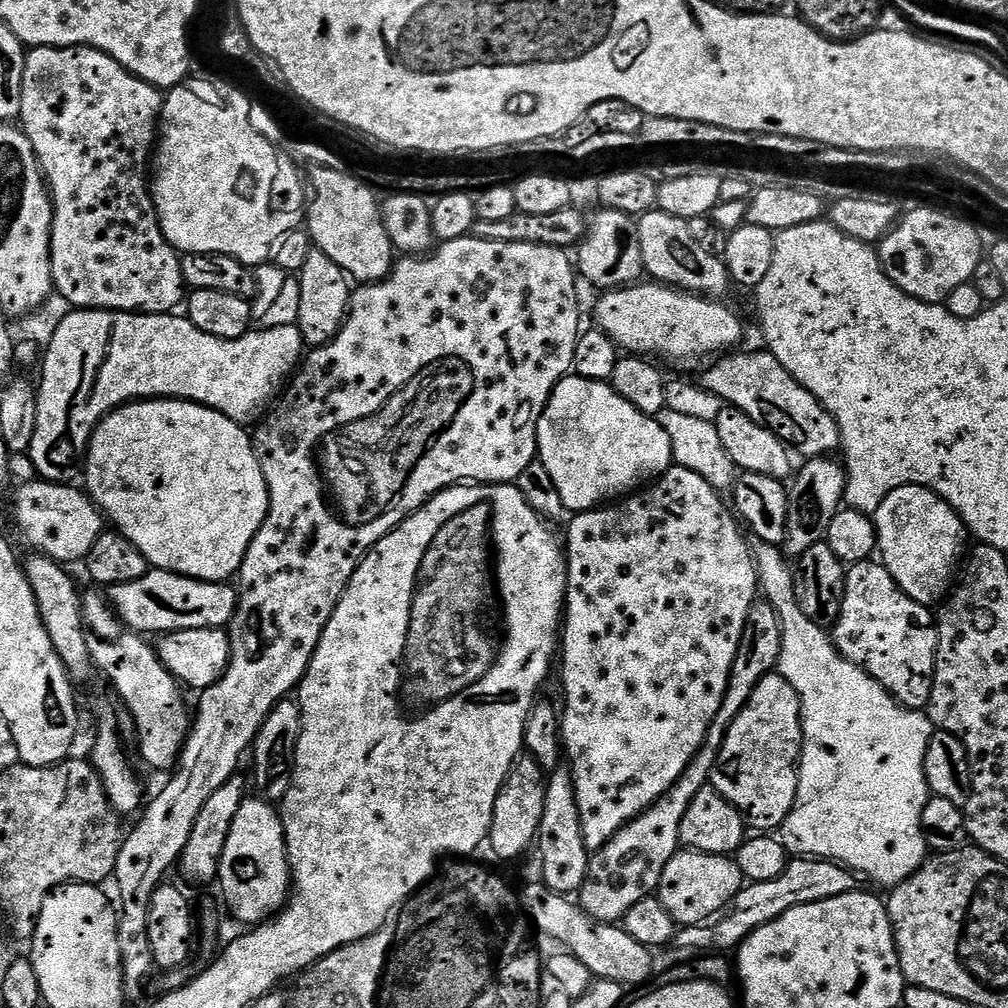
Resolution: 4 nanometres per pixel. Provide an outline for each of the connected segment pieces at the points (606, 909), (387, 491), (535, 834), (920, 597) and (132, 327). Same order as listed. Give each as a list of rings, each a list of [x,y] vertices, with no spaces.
[[[770,602],[753,604],[740,643],[740,653],[736,655],[732,677],[722,698],[722,706],[710,726],[708,737],[704,739],[700,752],[690,762],[682,778],[678,778],[675,786],[659,802],[652,804],[645,810],[644,815],[634,818],[626,827],[620,829],[605,848],[591,853],[588,861],[588,880],[578,893],[578,903],[588,915],[598,922],[623,921],[624,915],[634,906],[634,902],[642,902],[642,898],[653,895],[659,889],[666,862],[670,862],[670,858],[674,858],[682,848],[680,831],[682,818],[686,815],[686,806],[694,802],[694,794],[698,794],[698,790],[709,787],[728,728],[746,706],[754,686],[758,686],[762,678],[777,671],[781,650],[782,626],[779,614]]]
[[[471,234],[458,238],[457,240],[445,240],[435,250],[421,256],[404,256],[397,259],[392,266],[392,273],[388,275],[384,280],[379,280],[377,284],[366,284],[356,289],[350,296],[350,307],[348,310],[348,318],[345,320],[343,327],[340,328],[340,332],[333,340],[326,345],[325,348],[311,349],[303,357],[302,363],[299,365],[298,371],[291,377],[290,383],[287,385],[286,391],[279,397],[276,409],[273,407],[271,411],[267,413],[259,421],[260,429],[254,432],[254,443],[256,446],[256,457],[258,462],[262,466],[262,474],[266,478],[266,486],[268,487],[268,513],[266,518],[262,522],[262,526],[258,530],[258,534],[254,534],[254,538],[250,542],[250,546],[246,550],[246,558],[242,562],[240,571],[238,573],[238,605],[236,608],[236,616],[232,619],[230,625],[230,635],[232,637],[232,661],[228,664],[228,668],[224,671],[224,677],[220,679],[214,686],[203,689],[199,693],[200,705],[194,708],[194,719],[190,724],[190,731],[188,739],[184,741],[183,749],[180,753],[178,761],[178,767],[175,769],[172,781],[157,794],[156,800],[152,799],[147,803],[146,811],[139,817],[140,825],[136,829],[129,831],[124,838],[124,844],[120,848],[118,854],[118,862],[116,863],[116,871],[114,873],[114,881],[116,880],[116,892],[120,895],[120,904],[118,903],[118,948],[122,954],[122,968],[124,970],[124,990],[129,997],[136,996],[144,988],[144,983],[151,978],[152,972],[157,971],[156,959],[154,958],[154,946],[150,946],[150,906],[152,905],[152,899],[154,894],[160,888],[160,885],[165,883],[167,874],[171,868],[177,867],[180,855],[184,852],[186,842],[190,842],[190,834],[194,830],[194,826],[198,822],[198,818],[202,814],[202,806],[206,806],[206,798],[210,798],[210,794],[214,794],[214,790],[219,790],[220,787],[225,784],[226,781],[233,779],[237,775],[236,767],[240,764],[240,759],[244,756],[244,751],[251,749],[256,743],[256,735],[258,730],[262,726],[262,722],[266,722],[266,718],[270,714],[270,710],[279,704],[281,700],[291,697],[294,690],[299,689],[300,680],[306,674],[306,670],[310,666],[312,661],[312,655],[314,650],[318,646],[318,642],[322,638],[324,628],[330,622],[330,618],[334,614],[334,610],[338,606],[338,602],[342,598],[342,594],[348,589],[348,583],[352,581],[352,576],[356,572],[356,567],[360,565],[360,561],[372,551],[372,547],[376,545],[388,532],[392,532],[396,527],[404,521],[405,518],[412,515],[414,512],[419,512],[421,508],[427,505],[428,501],[432,497],[436,496],[440,492],[445,492],[447,488],[454,488],[463,485],[465,482],[471,482],[473,484],[510,484],[515,482],[518,478],[518,474],[522,474],[522,470],[526,470],[526,466],[530,466],[530,462],[537,459],[538,453],[536,451],[536,431],[538,430],[538,422],[540,416],[544,412],[544,405],[547,404],[548,399],[552,391],[556,389],[556,383],[559,380],[564,379],[573,371],[576,363],[576,343],[580,341],[580,334],[582,331],[582,325],[580,325],[580,292],[576,289],[576,280],[578,281],[578,268],[572,260],[567,251],[563,248],[555,248],[554,246],[542,246],[541,244],[523,244],[522,242],[490,242],[489,240],[479,240],[477,236]]]
[[[524,754],[517,760],[509,774],[504,788],[498,794],[494,802],[494,818],[488,831],[487,847],[492,847],[492,852],[500,860],[516,860],[528,847],[537,843],[540,834],[540,823],[542,822],[542,810],[546,806],[546,790],[548,782],[544,769],[538,766],[538,762],[531,756]]]
[[[907,484],[884,499],[874,513],[874,523],[879,559],[894,582],[919,604],[939,605],[949,595],[952,575],[956,567],[958,572],[969,547],[970,533],[959,514],[938,493]]]
[[[101,308],[72,310],[42,352],[44,365],[40,368],[36,398],[36,433],[27,451],[32,465],[43,479],[79,481],[86,467],[88,444],[100,421],[116,408],[138,400],[191,400],[193,404],[213,408],[236,424],[248,426],[269,407],[271,396],[281,395],[306,352],[296,324],[256,331],[250,330],[237,340],[223,340],[198,330],[198,326],[180,314],[103,312]]]

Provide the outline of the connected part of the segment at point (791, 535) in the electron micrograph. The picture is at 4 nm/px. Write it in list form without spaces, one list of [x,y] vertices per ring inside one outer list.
[[[812,458],[805,464],[808,465],[801,472],[799,469],[795,473],[788,493],[788,539],[782,548],[792,558],[803,556],[810,546],[825,543],[830,522],[834,522],[836,515],[842,511],[848,481],[845,465],[839,459]]]

